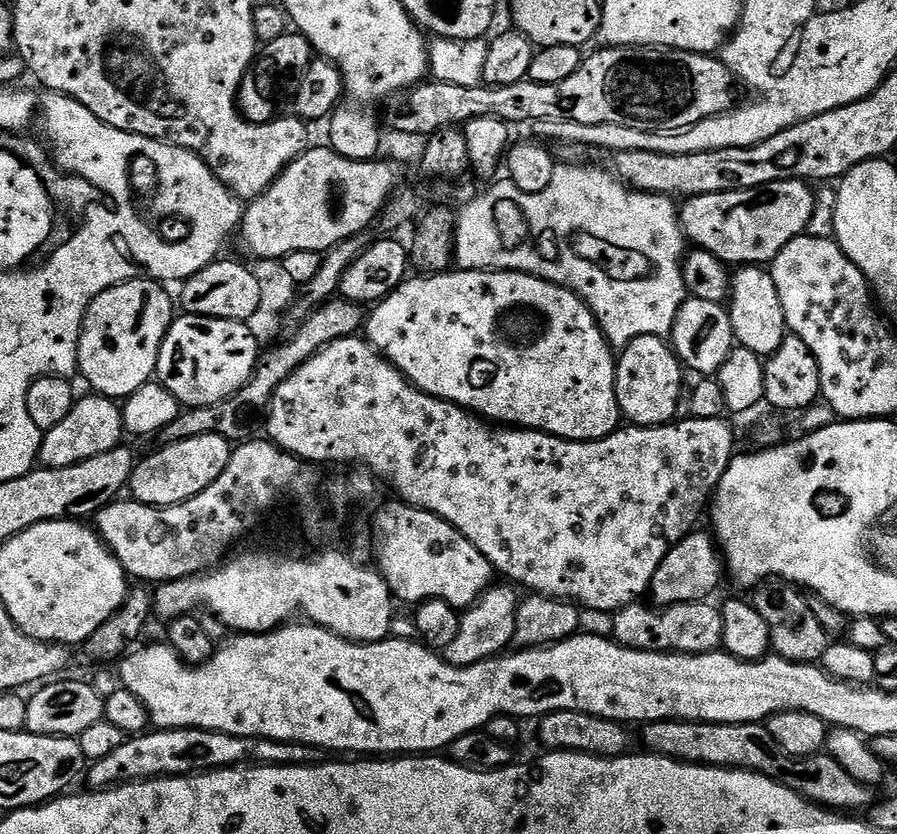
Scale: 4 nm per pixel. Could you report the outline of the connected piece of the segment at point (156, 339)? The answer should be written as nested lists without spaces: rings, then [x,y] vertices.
[[[141,278],[139,280],[128,280],[124,284],[116,284],[110,290],[103,292],[98,298],[94,298],[94,302],[89,306],[88,311],[84,313],[84,327],[80,330],[80,345],[76,351],[76,366],[79,375],[84,375],[84,380],[93,388],[96,392],[101,392],[104,396],[120,396],[119,398],[127,398],[133,396],[137,390],[144,384],[149,383],[155,377],[156,363],[158,362],[158,354],[160,353],[160,347],[162,342],[166,338],[168,333],[168,327],[173,322],[174,311],[172,312],[172,304],[174,308],[174,300],[168,297],[168,292],[163,283],[155,280],[149,280],[147,278]]]

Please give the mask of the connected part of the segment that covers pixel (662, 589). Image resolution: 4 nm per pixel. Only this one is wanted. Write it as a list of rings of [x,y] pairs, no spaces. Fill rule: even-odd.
[[[694,530],[684,536],[662,560],[651,580],[649,597],[657,607],[674,604],[703,603],[707,601],[724,578],[724,566],[713,537],[707,532]]]

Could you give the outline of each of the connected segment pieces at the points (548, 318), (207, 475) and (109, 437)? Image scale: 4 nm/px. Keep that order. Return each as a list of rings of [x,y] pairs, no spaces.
[[[449,270],[439,274],[420,274],[417,280],[405,279],[389,296],[384,297],[367,313],[366,339],[380,355],[385,356],[416,388],[426,394],[448,400],[460,408],[489,421],[504,426],[530,428],[538,432],[548,432],[552,436],[562,436],[565,440],[605,440],[611,432],[621,427],[622,417],[616,397],[616,362],[614,349],[596,321],[596,315],[588,308],[588,303],[577,292],[550,283],[528,272],[465,272]]]
[[[202,434],[198,438],[163,445],[159,449],[161,452],[137,463],[130,481],[131,499],[139,504],[153,504],[155,508],[169,508],[186,502],[202,494],[202,490],[206,490],[206,486],[210,486],[210,482],[214,482],[222,470],[226,470],[232,449],[233,445],[218,434]]]
[[[81,395],[73,404],[70,414],[58,422],[58,426],[44,432],[44,441],[40,444],[39,463],[46,468],[61,468],[82,462],[86,458],[94,458],[98,454],[106,454],[110,450],[121,447],[125,439],[124,414],[119,403],[107,400],[104,396]]]

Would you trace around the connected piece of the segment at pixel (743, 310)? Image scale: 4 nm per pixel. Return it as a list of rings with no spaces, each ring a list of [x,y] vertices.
[[[740,266],[735,269],[730,293],[730,311],[732,329],[739,347],[754,350],[754,354],[767,358],[784,341],[788,324],[784,321],[782,301],[778,298],[778,289],[774,287],[774,278],[767,267]]]

